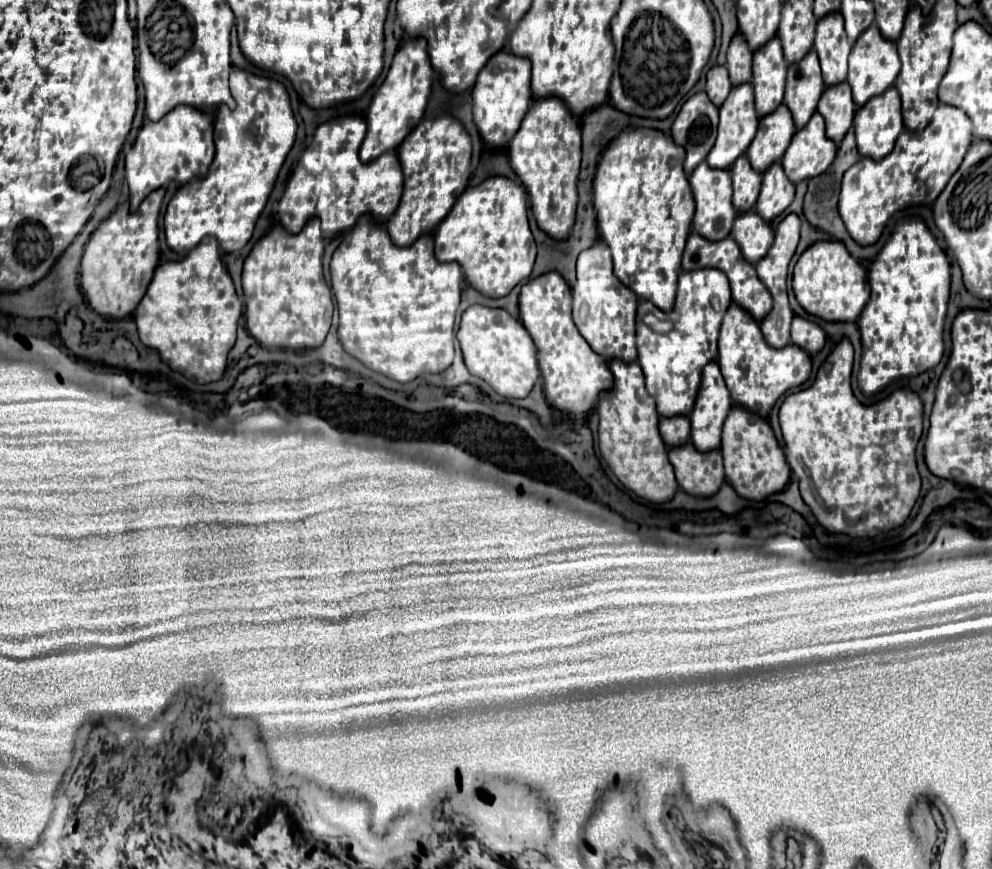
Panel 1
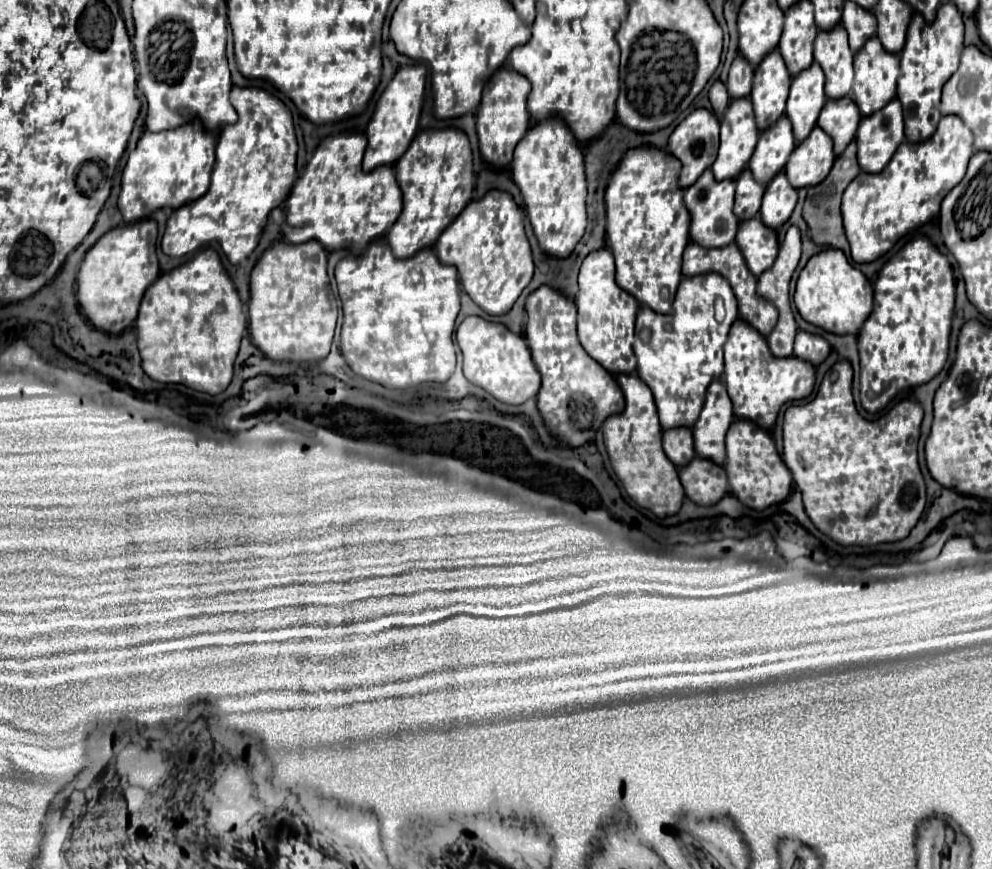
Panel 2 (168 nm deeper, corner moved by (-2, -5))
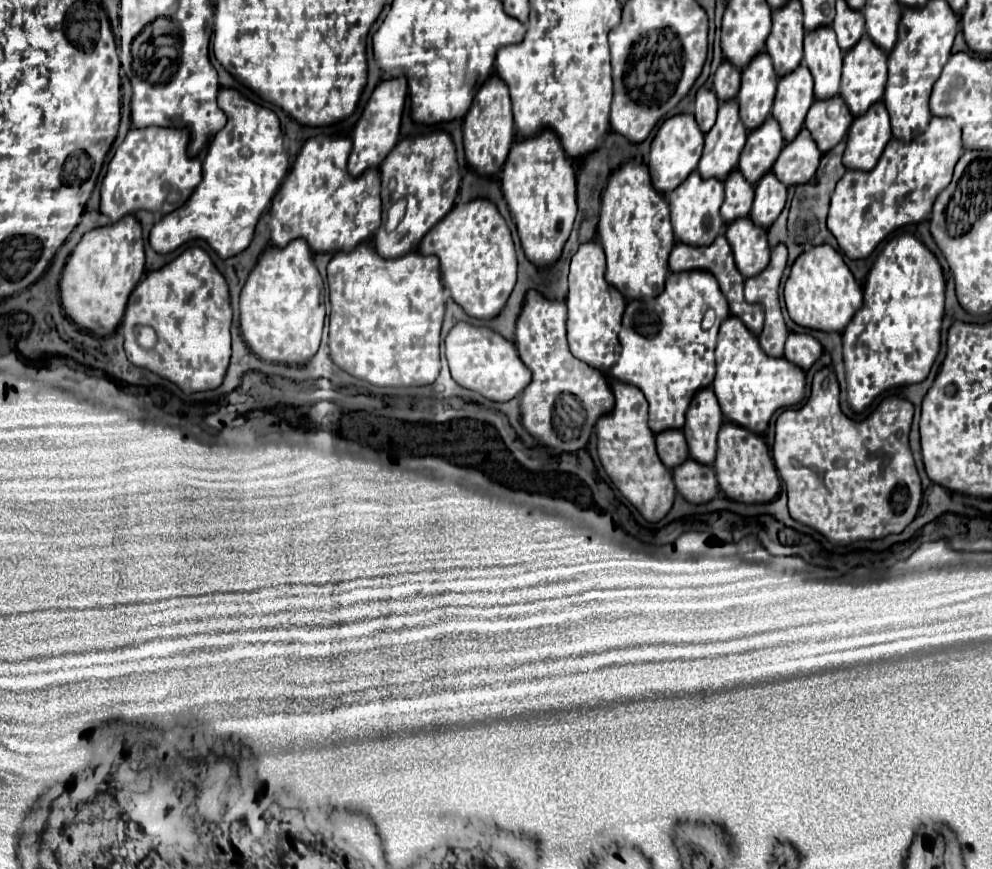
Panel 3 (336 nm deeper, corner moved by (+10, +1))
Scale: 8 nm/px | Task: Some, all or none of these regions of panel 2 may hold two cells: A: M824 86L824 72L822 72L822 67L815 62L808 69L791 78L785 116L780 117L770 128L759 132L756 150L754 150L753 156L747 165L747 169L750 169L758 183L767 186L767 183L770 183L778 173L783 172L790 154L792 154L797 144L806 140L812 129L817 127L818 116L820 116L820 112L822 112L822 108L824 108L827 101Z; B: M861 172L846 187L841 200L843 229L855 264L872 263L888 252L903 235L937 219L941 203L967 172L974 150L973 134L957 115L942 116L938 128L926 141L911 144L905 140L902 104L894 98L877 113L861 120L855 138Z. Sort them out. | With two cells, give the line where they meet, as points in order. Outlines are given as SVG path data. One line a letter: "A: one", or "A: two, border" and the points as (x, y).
A: two, border (784, 116), (790, 121), (790, 128), (797, 143)
B: two, border (905, 141), (897, 148), (879, 172), (861, 172)

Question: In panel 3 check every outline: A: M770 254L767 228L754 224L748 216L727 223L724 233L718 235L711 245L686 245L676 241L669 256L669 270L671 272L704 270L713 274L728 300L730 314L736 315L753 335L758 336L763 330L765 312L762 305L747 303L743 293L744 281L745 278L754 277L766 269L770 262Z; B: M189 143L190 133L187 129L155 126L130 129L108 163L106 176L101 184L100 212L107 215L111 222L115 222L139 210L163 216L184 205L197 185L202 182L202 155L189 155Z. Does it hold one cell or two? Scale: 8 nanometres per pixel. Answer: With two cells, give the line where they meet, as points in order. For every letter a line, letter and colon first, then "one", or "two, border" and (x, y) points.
A: two, border (724, 233), (731, 249), (734, 264), (744, 278)
B: one

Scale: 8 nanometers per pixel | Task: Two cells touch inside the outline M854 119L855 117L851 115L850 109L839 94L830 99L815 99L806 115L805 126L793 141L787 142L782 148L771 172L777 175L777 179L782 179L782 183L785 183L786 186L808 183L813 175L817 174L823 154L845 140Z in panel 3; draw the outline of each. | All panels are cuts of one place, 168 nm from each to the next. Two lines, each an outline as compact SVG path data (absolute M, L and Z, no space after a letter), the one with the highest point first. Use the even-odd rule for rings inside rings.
M836 94L830 99L815 99L806 115L804 127L824 154L845 140L854 119L842 96Z
M803 127L793 141L782 148L771 172L786 186L805 184L817 174L822 156L810 131Z

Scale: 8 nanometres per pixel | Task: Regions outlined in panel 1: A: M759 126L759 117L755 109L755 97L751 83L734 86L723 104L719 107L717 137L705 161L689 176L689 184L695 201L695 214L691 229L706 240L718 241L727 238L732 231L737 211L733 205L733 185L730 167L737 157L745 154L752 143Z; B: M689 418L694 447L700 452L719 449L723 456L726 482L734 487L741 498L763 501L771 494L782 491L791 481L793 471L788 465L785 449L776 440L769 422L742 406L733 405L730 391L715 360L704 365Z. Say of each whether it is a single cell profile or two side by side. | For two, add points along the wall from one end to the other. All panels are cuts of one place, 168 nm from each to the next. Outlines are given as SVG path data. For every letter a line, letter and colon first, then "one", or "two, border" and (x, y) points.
A: two, border (705, 160), (711, 167), (728, 169)
B: two, border (733, 405), (727, 411), (722, 425), (719, 448)

